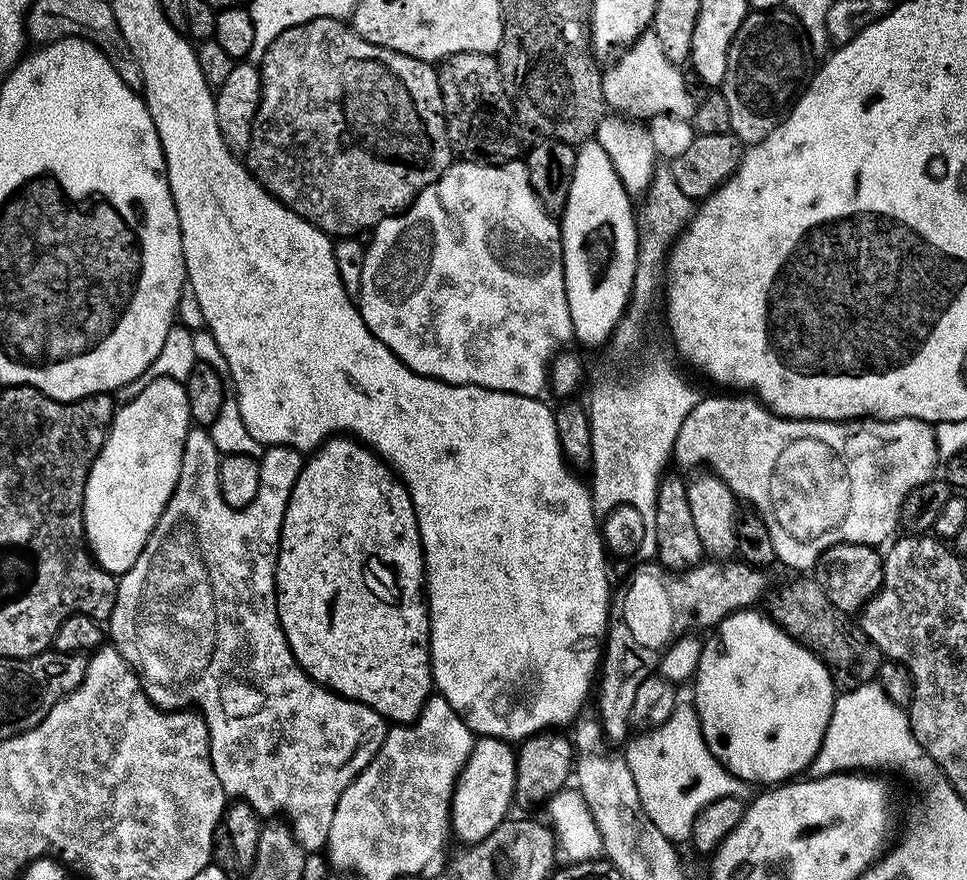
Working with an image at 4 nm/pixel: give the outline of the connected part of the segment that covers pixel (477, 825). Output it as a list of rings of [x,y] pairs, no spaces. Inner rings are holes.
[[[493,736],[479,737],[472,745],[466,766],[460,769],[460,778],[452,792],[450,832],[467,846],[478,844],[500,823],[509,819],[508,812],[516,800],[516,762],[518,752],[507,740]]]

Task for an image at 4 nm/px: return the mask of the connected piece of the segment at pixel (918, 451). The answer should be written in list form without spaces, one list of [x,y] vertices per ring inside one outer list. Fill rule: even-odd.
[[[724,394],[728,396],[708,396],[705,395],[698,402],[698,406],[694,406],[694,410],[690,410],[690,415],[686,418],[686,422],[682,422],[682,430],[678,430],[678,438],[676,439],[676,446],[674,449],[674,460],[675,463],[680,463],[684,468],[692,468],[695,464],[704,464],[700,466],[707,466],[711,471],[713,471],[717,476],[723,478],[724,481],[727,482],[728,485],[731,486],[732,491],[735,492],[737,499],[741,501],[749,500],[751,507],[755,509],[755,511],[759,512],[760,517],[766,522],[766,526],[770,530],[770,538],[774,538],[774,550],[776,551],[776,559],[782,565],[785,564],[788,568],[808,568],[808,570],[815,569],[816,560],[820,557],[821,550],[823,549],[823,541],[822,539],[812,540],[812,548],[808,548],[808,540],[804,540],[804,546],[792,546],[792,540],[788,540],[788,544],[784,544],[784,536],[776,536],[776,522],[770,518],[770,516],[774,516],[774,512],[772,512],[772,508],[768,508],[768,502],[766,502],[766,490],[768,490],[768,477],[773,473],[773,469],[775,463],[778,462],[778,458],[781,458],[782,454],[794,444],[794,442],[800,442],[802,438],[812,438],[812,436],[816,436],[816,434],[820,434],[822,438],[826,436],[830,436],[830,432],[832,432],[832,444],[834,446],[840,446],[840,444],[845,443],[849,446],[863,446],[867,444],[874,448],[874,446],[878,446],[878,452],[882,452],[880,450],[880,444],[882,442],[890,442],[890,440],[898,440],[900,442],[900,456],[896,456],[896,452],[892,450],[892,456],[888,456],[884,462],[880,462],[880,470],[873,471],[873,490],[870,491],[870,495],[868,495],[868,500],[874,500],[874,508],[872,510],[876,512],[876,520],[880,520],[880,508],[884,508],[884,504],[880,504],[880,500],[888,500],[888,504],[892,504],[892,508],[896,508],[896,505],[901,501],[904,501],[907,498],[908,493],[914,491],[916,487],[920,484],[925,484],[928,481],[933,479],[934,473],[932,471],[937,471],[938,468],[938,457],[936,455],[936,434],[933,428],[933,425],[929,424],[926,420],[911,420],[910,418],[902,418],[901,420],[873,420],[871,418],[861,418],[859,420],[832,420],[832,426],[839,426],[841,424],[842,430],[828,430],[826,426],[808,426],[808,420],[788,420],[784,416],[778,416],[775,412],[769,412],[767,408],[764,407],[763,404],[760,403],[759,400],[756,399],[755,396],[751,394]]]

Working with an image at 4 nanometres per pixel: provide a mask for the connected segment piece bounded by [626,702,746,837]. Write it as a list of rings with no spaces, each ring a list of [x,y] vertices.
[[[677,703],[673,713],[661,725],[649,727],[639,734],[641,736],[634,737],[635,735],[633,735],[627,741],[626,759],[630,772],[634,776],[634,783],[638,788],[638,797],[640,797],[641,804],[645,808],[645,813],[649,816],[650,822],[658,826],[662,834],[671,837],[675,834],[674,832],[691,833],[700,812],[714,803],[715,800],[727,796],[743,797],[745,795],[745,781],[730,775],[720,765],[718,758],[714,758],[714,754],[710,754],[710,750],[706,746],[706,738],[702,734],[700,719],[691,703]]]

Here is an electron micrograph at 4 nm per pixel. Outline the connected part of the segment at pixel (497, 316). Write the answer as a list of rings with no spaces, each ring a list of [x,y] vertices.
[[[517,158],[511,160],[509,164],[470,164],[467,162],[454,162],[448,167],[442,175],[430,186],[426,186],[426,190],[422,190],[418,194],[418,198],[403,212],[396,216],[391,216],[377,224],[371,229],[370,236],[372,241],[367,241],[364,250],[364,265],[362,266],[362,290],[358,297],[358,307],[360,309],[360,317],[362,322],[366,322],[366,326],[374,334],[374,338],[381,340],[384,345],[391,350],[393,354],[403,362],[412,372],[417,372],[419,376],[428,376],[431,380],[445,380],[447,384],[473,384],[474,386],[482,386],[489,390],[502,390],[510,394],[522,394],[523,396],[541,395],[543,388],[547,389],[550,384],[550,365],[556,359],[560,348],[563,344],[573,343],[572,323],[570,322],[570,306],[566,302],[566,286],[564,285],[564,259],[562,258],[562,242],[560,241],[560,225],[549,212],[542,206],[542,202],[538,202],[538,198],[534,194],[534,190],[530,186],[530,178],[528,177],[528,165],[523,159]]]

